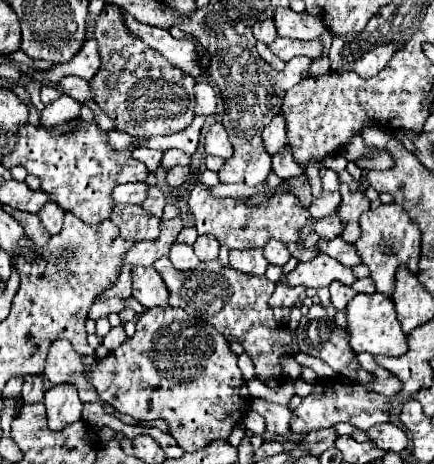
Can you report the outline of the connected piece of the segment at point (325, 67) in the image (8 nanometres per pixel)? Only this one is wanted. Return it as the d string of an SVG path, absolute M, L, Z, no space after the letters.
M327 57L315 59L315 61L311 63L311 67L309 67L309 73L311 73L311 77L319 77L319 75L329 73L329 59L327 59Z

